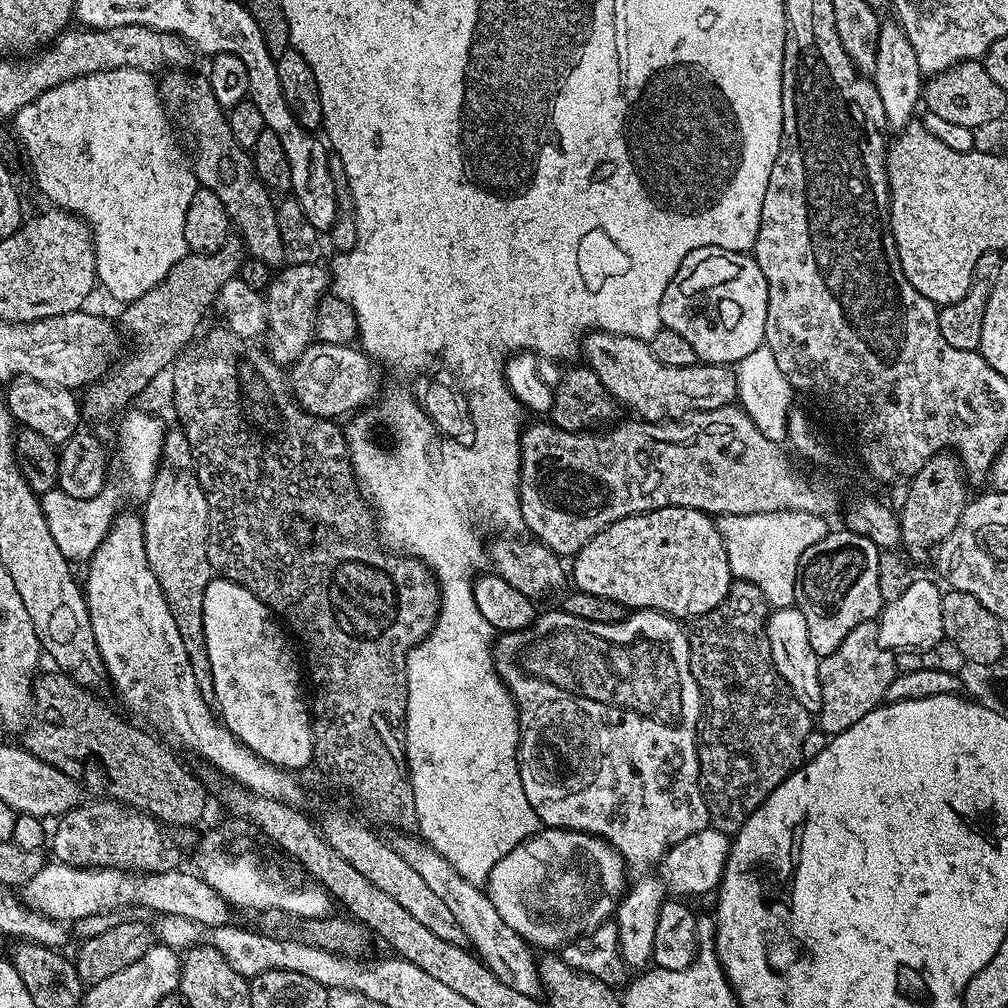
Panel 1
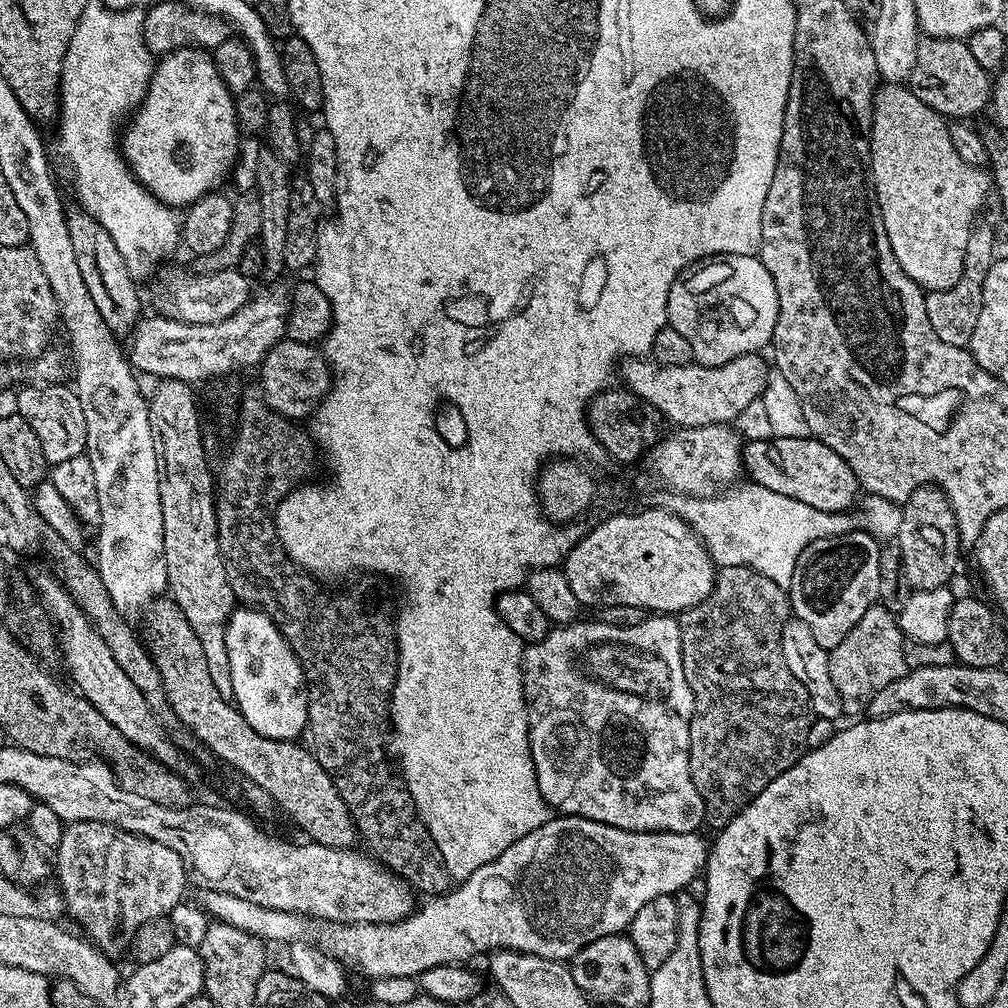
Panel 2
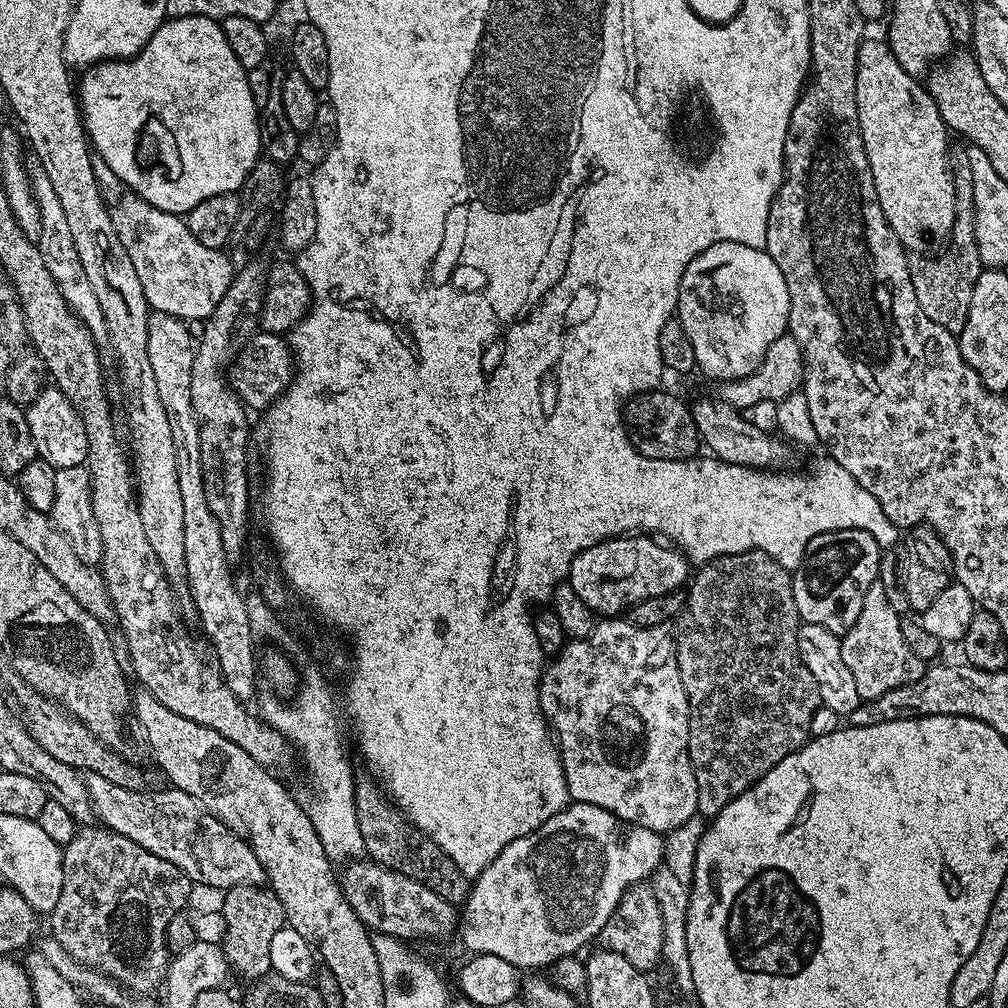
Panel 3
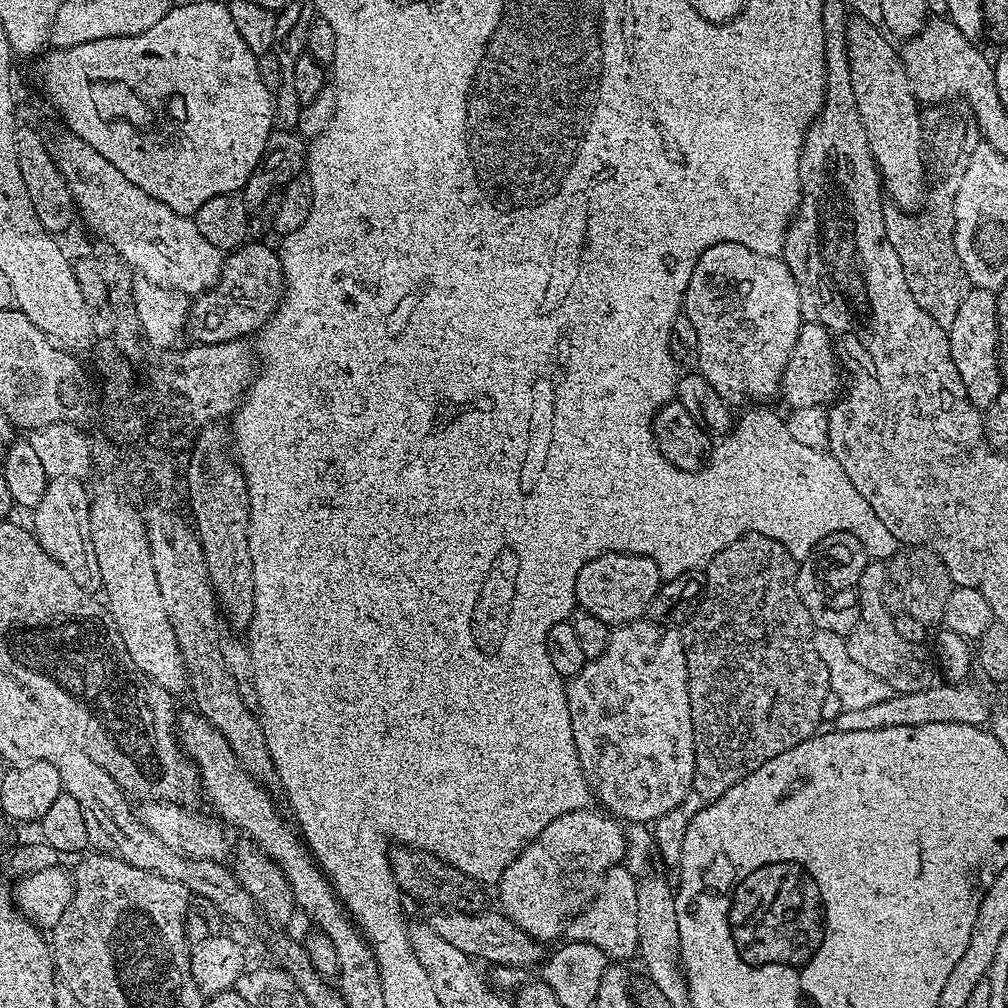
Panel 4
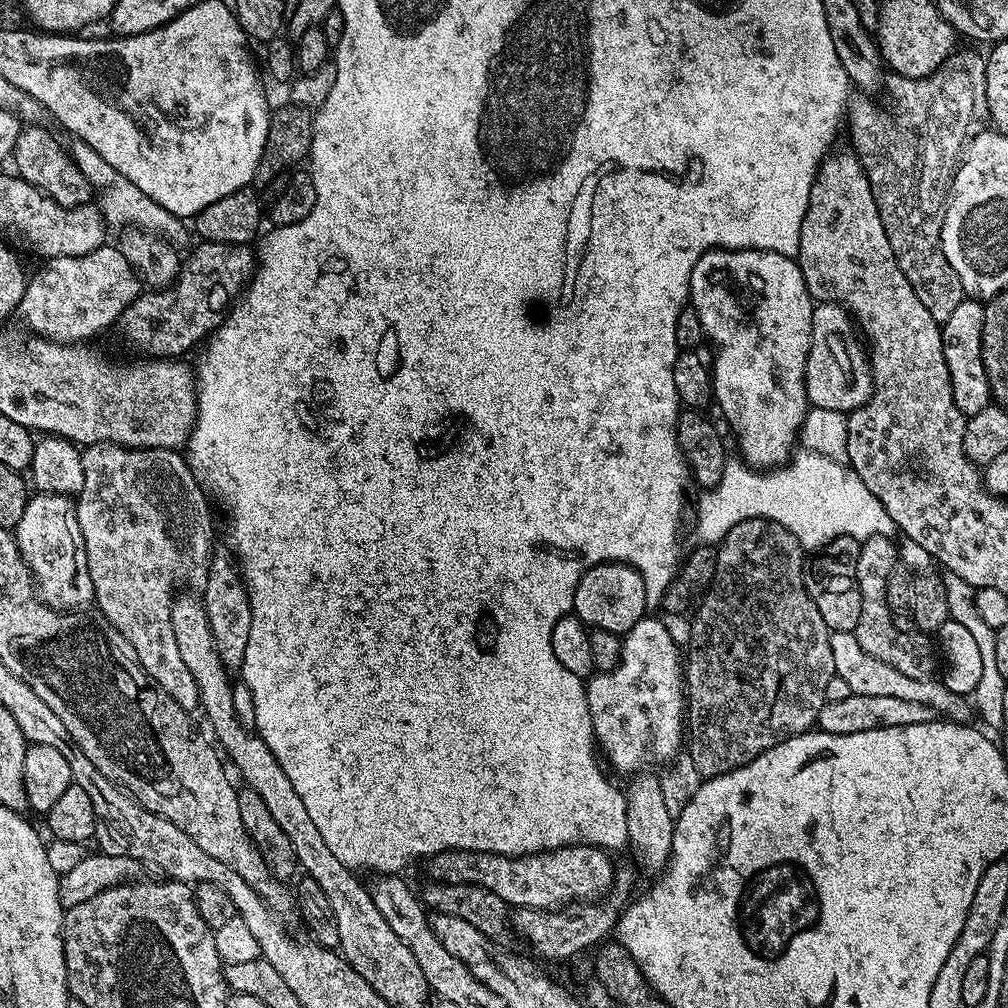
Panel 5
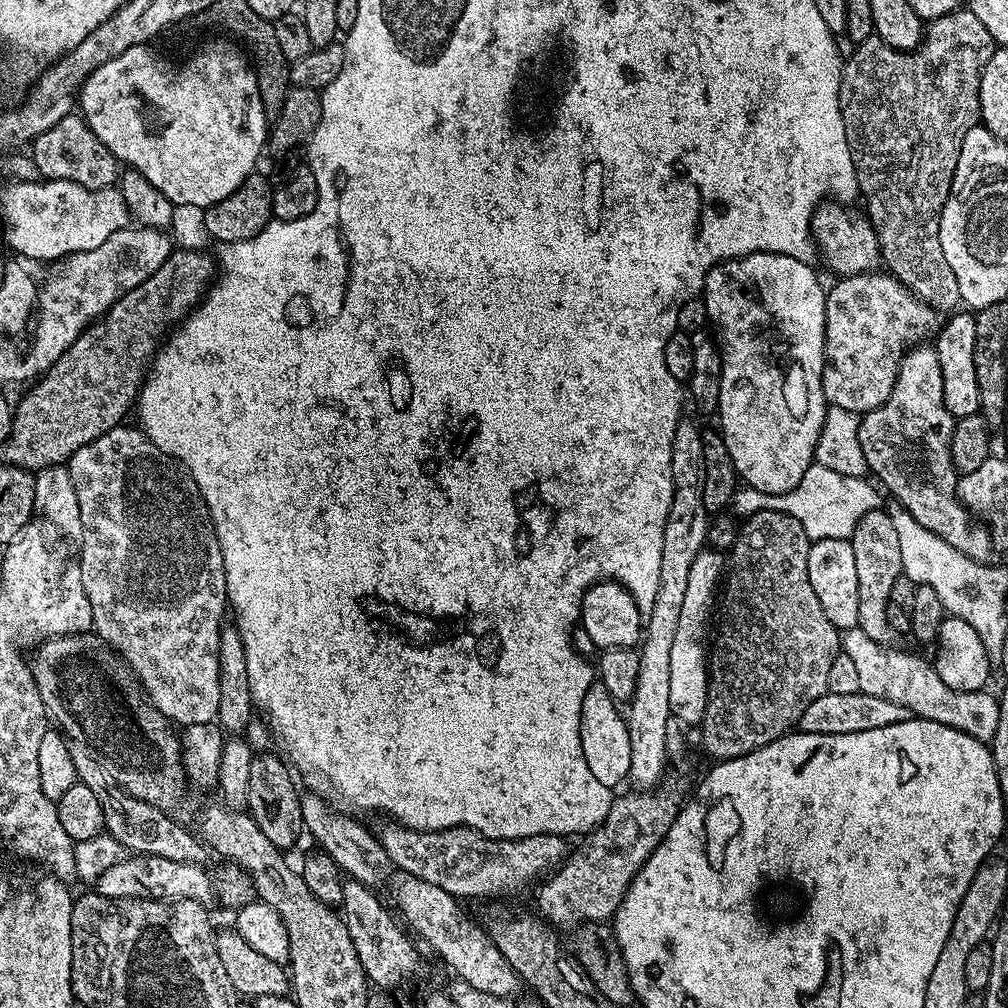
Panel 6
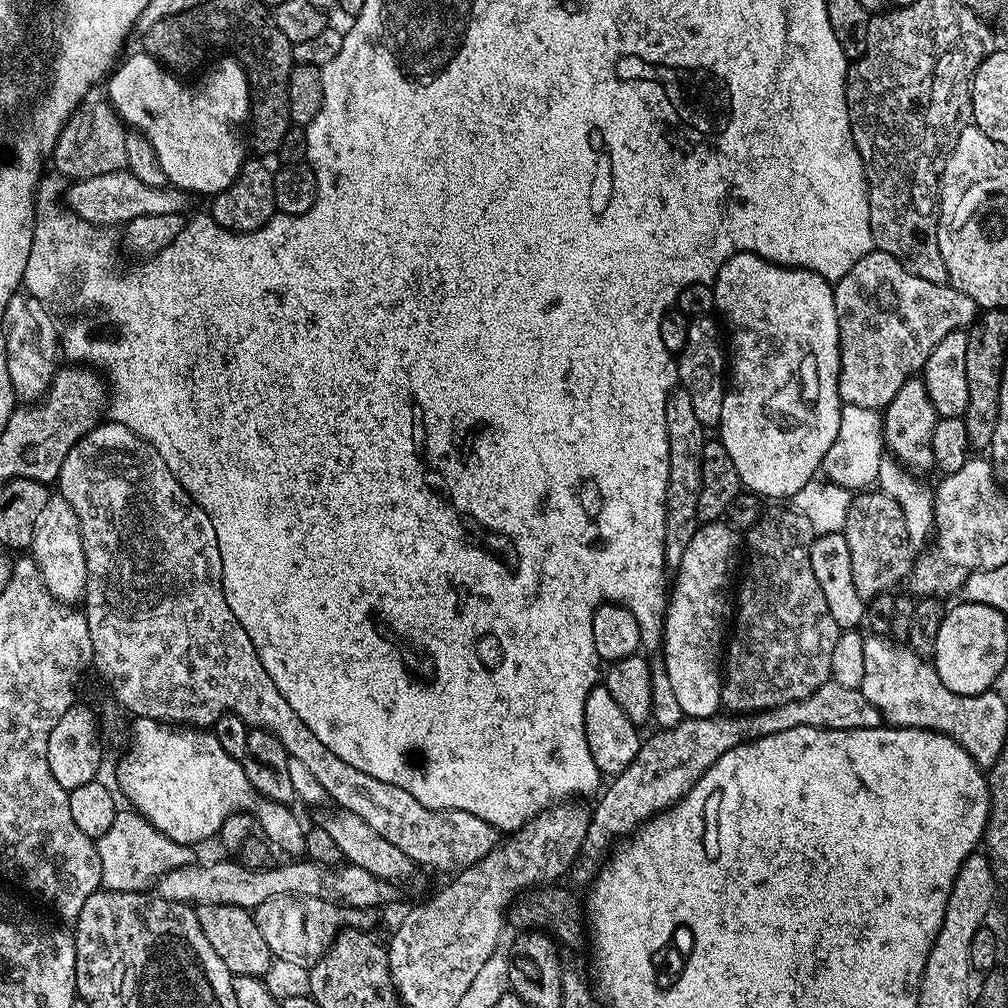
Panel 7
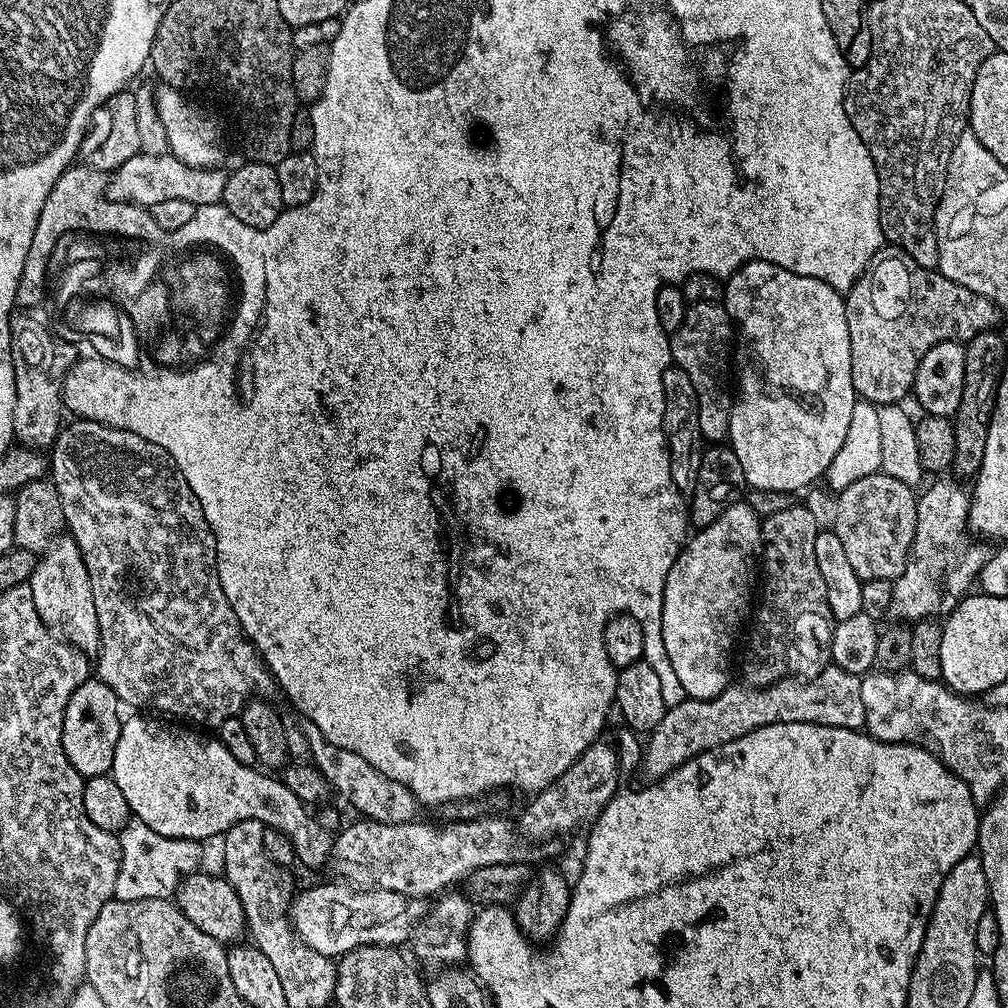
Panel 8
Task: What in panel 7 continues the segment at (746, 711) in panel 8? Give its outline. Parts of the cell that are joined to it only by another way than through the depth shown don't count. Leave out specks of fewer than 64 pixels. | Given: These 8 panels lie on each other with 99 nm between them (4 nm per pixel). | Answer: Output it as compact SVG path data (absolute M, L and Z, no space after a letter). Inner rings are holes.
M829 679L827 684L818 686L818 690L814 690L814 694L810 694L798 702L786 702L782 706L762 708L758 712L748 712L747 714L717 714L710 718L685 718L678 722L678 726L656 730L649 740L647 737L641 743L637 757L630 762L630 766L626 766L621 773L611 777L612 785L609 788L607 785L603 789L602 795L599 797L601 800L597 802L596 808L591 809L589 830L585 834L585 841L582 842L580 854L575 860L570 876L578 883L587 885L600 871L600 865L609 855L608 836L627 837L635 832L644 821L651 820L656 813L677 804L696 785L698 778L702 778L702 774L706 770L710 770L710 766L714 766L714 762L718 762L718 758L722 758L722 754L726 754L726 750L734 750L734 746L745 744L747 740L757 740L763 736L778 734L782 730L794 730L794 726L862 730L863 728L879 728L881 724L880 711L870 702L866 702L866 698L860 693L859 688L850 689L847 686L840 686L834 679Z

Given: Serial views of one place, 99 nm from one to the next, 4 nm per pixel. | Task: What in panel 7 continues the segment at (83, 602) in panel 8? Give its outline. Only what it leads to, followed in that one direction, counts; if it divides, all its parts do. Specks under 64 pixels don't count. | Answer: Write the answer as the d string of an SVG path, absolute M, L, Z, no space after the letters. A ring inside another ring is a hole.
M49 495L46 506L42 506L42 514L38 514L34 538L30 545L30 555L40 567L40 577L46 590L55 600L65 606L76 606L83 601L88 581L86 554L80 537L78 514L74 514L74 506L70 506L64 496Z

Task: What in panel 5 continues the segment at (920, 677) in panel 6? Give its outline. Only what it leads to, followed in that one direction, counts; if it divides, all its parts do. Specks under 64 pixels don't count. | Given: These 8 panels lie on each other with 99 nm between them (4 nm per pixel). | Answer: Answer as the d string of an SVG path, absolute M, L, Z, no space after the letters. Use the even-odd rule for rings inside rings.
M834 632L830 635L830 650L834 654L834 670L836 675L850 686L852 693L889 696L889 698L907 698L910 702L922 702L932 707L933 713L953 722L968 722L974 716L974 704L969 697L954 694L939 679L909 678L894 670L894 666L886 666L886 662L878 662L878 658L870 658L862 646L858 646L855 632Z

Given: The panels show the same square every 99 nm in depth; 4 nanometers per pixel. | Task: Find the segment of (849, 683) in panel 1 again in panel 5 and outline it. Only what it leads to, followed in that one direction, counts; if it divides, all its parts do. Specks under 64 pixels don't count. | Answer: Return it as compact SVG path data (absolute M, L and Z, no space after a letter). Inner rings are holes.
M874 536L861 543L858 566L856 567L856 581L858 582L858 594L862 598L862 614L858 614L858 626L855 634L858 638L858 646L862 646L862 650L866 650L866 654L870 654L870 658L878 658L878 662L886 662L886 666L894 666L894 670L899 670L901 674L906 674L909 678L926 680L935 673L932 671L936 668L936 656L938 660L938 652L934 647L933 637L928 634L917 634L916 632L902 634L902 630L898 630L898 626L894 626L892 621L893 608L888 602L886 588L887 578L890 577L890 572L897 563L898 544L895 539Z

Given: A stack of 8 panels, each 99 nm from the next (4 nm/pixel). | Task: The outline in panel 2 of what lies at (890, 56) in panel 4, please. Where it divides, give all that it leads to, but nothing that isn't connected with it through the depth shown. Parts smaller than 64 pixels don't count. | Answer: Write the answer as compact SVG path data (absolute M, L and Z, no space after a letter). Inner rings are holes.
M881 83L872 97L872 123L866 135L872 159L872 185L886 226L886 238L890 238L890 250L894 250L894 258L898 258L898 266L928 292L946 290L958 282L964 269L966 246L977 223L976 215L983 210L988 192L990 196L989 173L981 165L967 164L958 158L958 150L954 150L954 142L950 142L949 127L945 117L930 110L930 106L903 83Z

